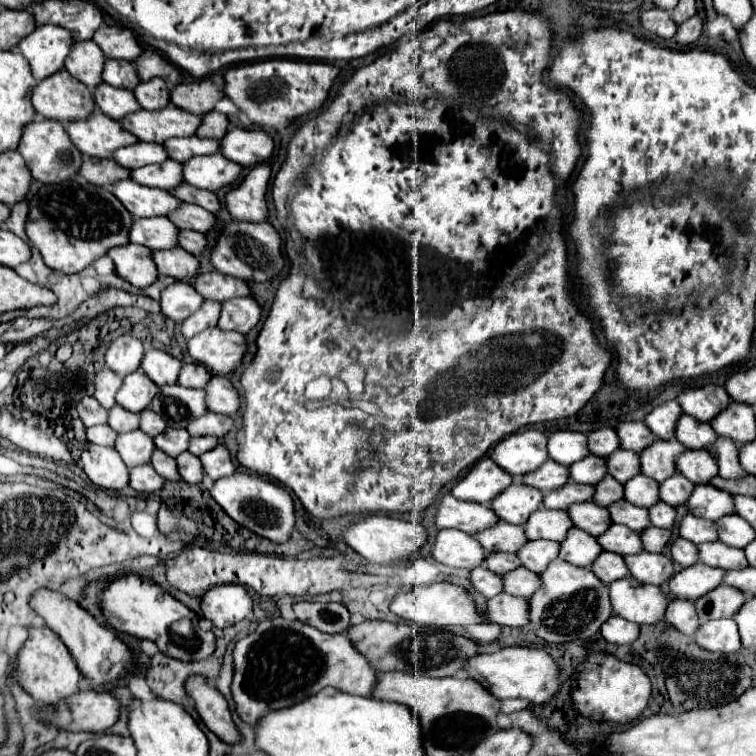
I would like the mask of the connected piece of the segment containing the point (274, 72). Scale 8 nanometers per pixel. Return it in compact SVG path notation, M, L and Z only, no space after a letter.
M267 59L231 67L225 73L223 93L231 99L241 113L245 113L261 129L285 129L295 117L307 115L323 105L327 93L337 77L337 67L315 61L295 59Z

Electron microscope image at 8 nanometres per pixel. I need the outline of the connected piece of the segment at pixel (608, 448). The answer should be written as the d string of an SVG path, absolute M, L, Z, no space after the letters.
M601 427L601 429L591 431L587 435L587 443L589 443L589 451L599 457L607 457L615 449L619 449L617 433L611 427Z

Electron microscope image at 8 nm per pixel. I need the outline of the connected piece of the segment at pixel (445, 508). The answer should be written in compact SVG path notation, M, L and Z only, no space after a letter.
M451 493L439 499L435 527L437 529L459 529L469 535L487 529L497 523L497 515L487 505L477 505L473 501L457 501Z

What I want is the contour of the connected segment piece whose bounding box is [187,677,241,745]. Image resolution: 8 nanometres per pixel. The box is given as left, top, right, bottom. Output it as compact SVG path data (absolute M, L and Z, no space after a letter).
M191 677L187 681L187 693L195 701L195 709L203 723L227 745L235 745L241 741L241 733L237 731L229 705L225 697L213 689L213 683L209 683L203 677Z

